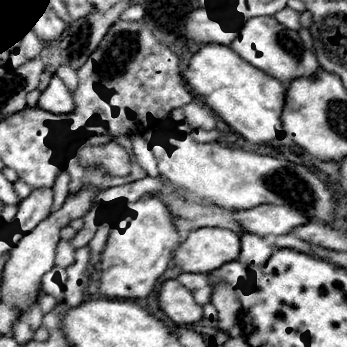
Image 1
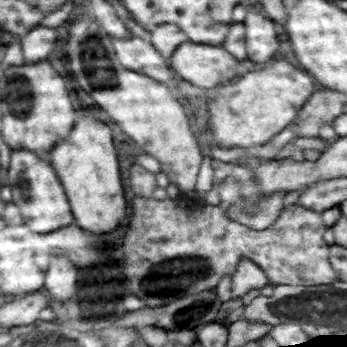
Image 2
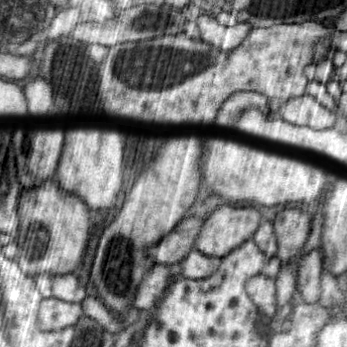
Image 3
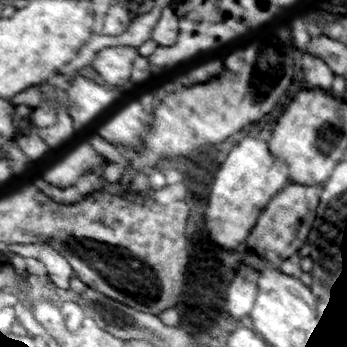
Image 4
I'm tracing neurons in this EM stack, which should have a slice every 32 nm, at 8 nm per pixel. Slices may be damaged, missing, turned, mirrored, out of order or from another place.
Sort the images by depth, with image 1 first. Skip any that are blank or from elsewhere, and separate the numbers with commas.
1, 2, 3, 4

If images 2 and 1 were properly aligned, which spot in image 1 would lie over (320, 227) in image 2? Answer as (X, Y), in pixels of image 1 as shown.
(22, 178)

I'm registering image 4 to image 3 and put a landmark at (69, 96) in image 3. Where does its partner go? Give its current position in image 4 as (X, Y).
(211, 291)

